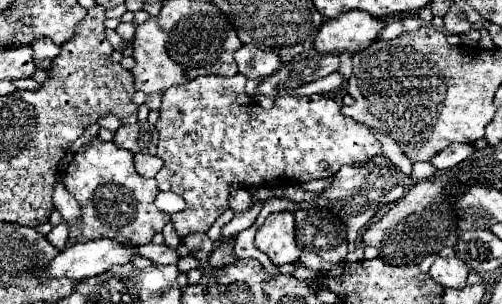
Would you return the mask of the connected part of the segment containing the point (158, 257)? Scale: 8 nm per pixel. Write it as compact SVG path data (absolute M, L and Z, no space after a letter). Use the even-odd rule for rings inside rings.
M149 242L145 246L139 246L137 254L143 256L143 258L149 258L153 264L177 264L177 260L179 260L179 256L173 248L169 248L165 244L157 246L153 242Z

